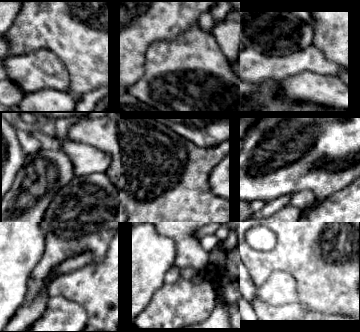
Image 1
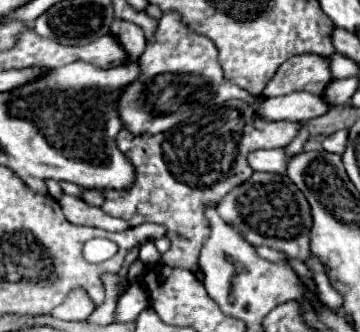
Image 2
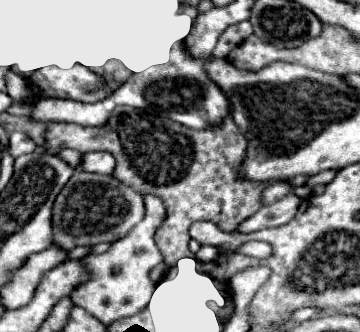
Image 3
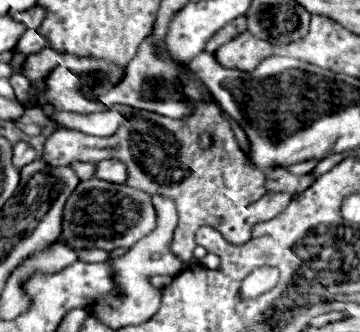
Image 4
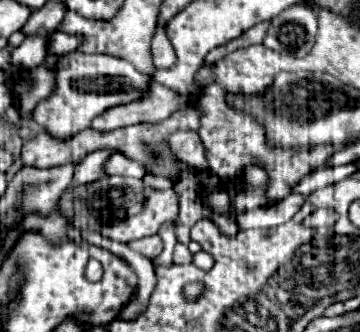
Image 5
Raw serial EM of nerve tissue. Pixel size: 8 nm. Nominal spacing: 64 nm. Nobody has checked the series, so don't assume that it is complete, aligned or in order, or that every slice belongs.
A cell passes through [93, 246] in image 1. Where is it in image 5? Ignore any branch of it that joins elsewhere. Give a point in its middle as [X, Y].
[122, 208]

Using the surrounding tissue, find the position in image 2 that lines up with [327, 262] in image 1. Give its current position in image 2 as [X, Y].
[31, 274]

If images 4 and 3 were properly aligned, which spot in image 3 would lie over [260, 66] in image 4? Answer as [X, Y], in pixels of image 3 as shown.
[267, 72]

